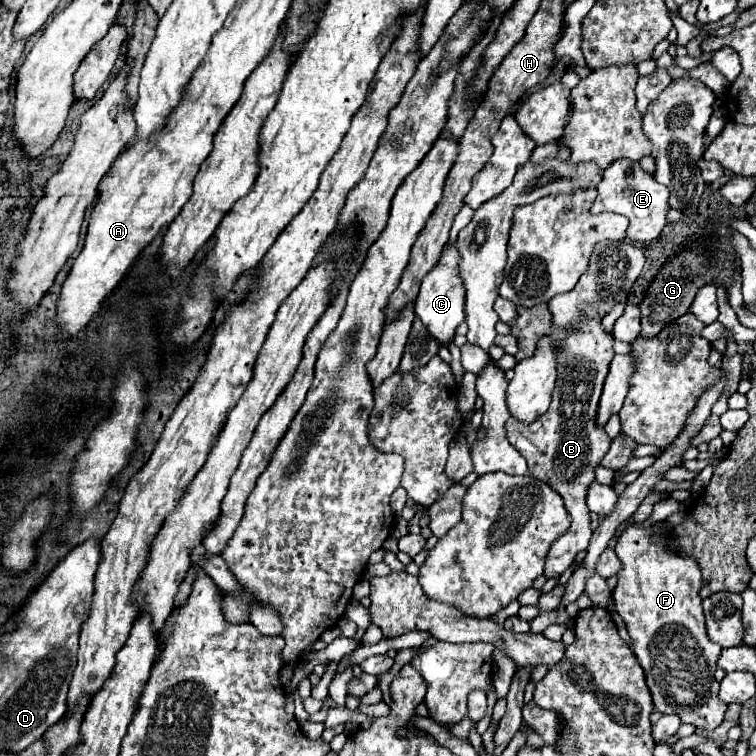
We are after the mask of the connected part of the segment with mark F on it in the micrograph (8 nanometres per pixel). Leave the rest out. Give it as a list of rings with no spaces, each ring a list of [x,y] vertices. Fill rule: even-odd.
[[[630,523],[620,535],[614,551],[622,561],[622,571],[618,573],[618,585],[612,595],[614,607],[616,613],[624,619],[626,629],[632,637],[632,651],[646,673],[646,683],[650,687],[654,707],[660,713],[676,713],[684,723],[692,723],[708,733],[722,723],[726,711],[726,703],[718,699],[718,681],[714,679],[716,659],[722,647],[714,645],[706,635],[702,599],[698,595],[702,583],[698,561],[690,559],[688,555],[678,555],[678,551],[672,551],[670,541],[674,529],[672,527],[656,529],[656,525],[658,523],[650,527],[640,527],[638,523]]]

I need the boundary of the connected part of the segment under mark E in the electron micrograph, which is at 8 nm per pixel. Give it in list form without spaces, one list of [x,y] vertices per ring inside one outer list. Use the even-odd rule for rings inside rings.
[[[618,159],[618,161],[610,163],[610,167],[606,167],[604,177],[598,183],[596,191],[598,191],[598,195],[596,195],[590,211],[594,211],[594,213],[612,211],[612,213],[620,213],[620,215],[628,217],[630,225],[626,229],[626,239],[630,239],[634,243],[650,243],[662,233],[662,229],[666,225],[666,213],[670,209],[670,205],[668,205],[670,191],[666,187],[662,187],[654,179],[654,175],[646,173],[638,161]]]

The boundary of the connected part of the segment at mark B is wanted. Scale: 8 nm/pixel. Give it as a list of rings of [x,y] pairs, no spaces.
[[[542,303],[538,307],[518,307],[518,319],[510,323],[512,335],[518,337],[519,351],[516,361],[533,355],[536,343],[542,335],[550,335],[558,339],[558,383],[552,393],[550,409],[538,417],[534,423],[522,423],[518,419],[508,419],[508,441],[514,445],[528,461],[528,471],[532,477],[548,483],[554,491],[560,493],[564,505],[572,517],[570,531],[564,533],[548,551],[546,557],[546,577],[562,575],[576,559],[580,551],[586,551],[588,541],[592,537],[590,529],[590,509],[586,507],[586,491],[590,483],[594,483],[596,467],[602,457],[610,449],[610,437],[602,425],[596,423],[598,403],[602,395],[602,383],[608,373],[608,365],[614,357],[612,335],[606,335],[600,321],[584,321],[580,327],[572,329],[556,329],[552,325],[552,315],[548,305]]]

